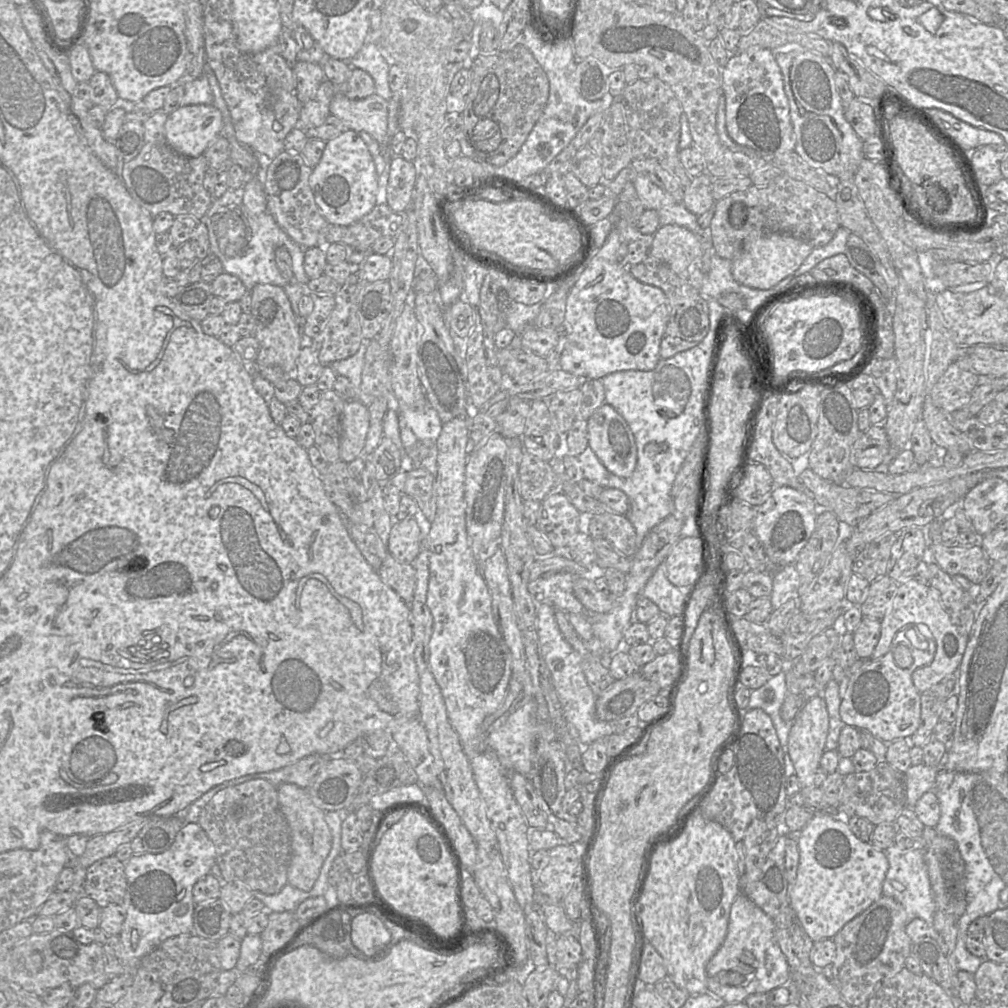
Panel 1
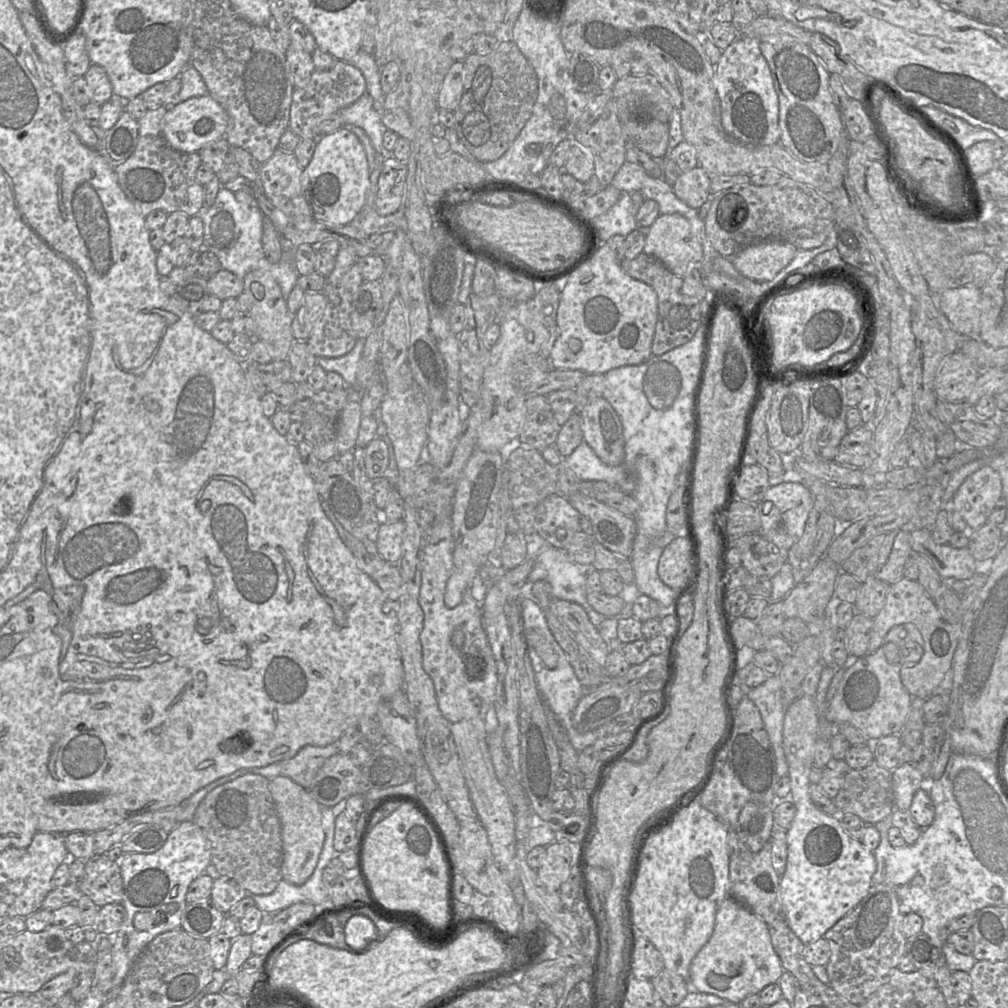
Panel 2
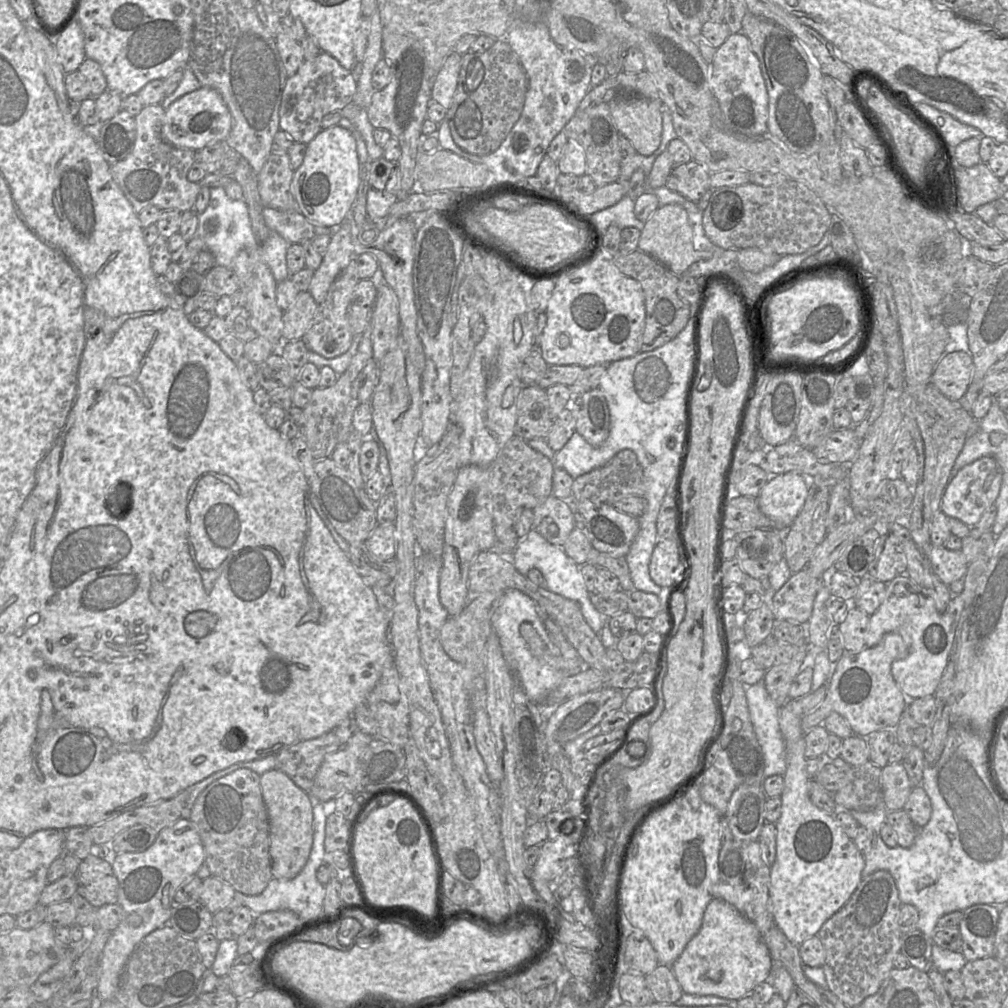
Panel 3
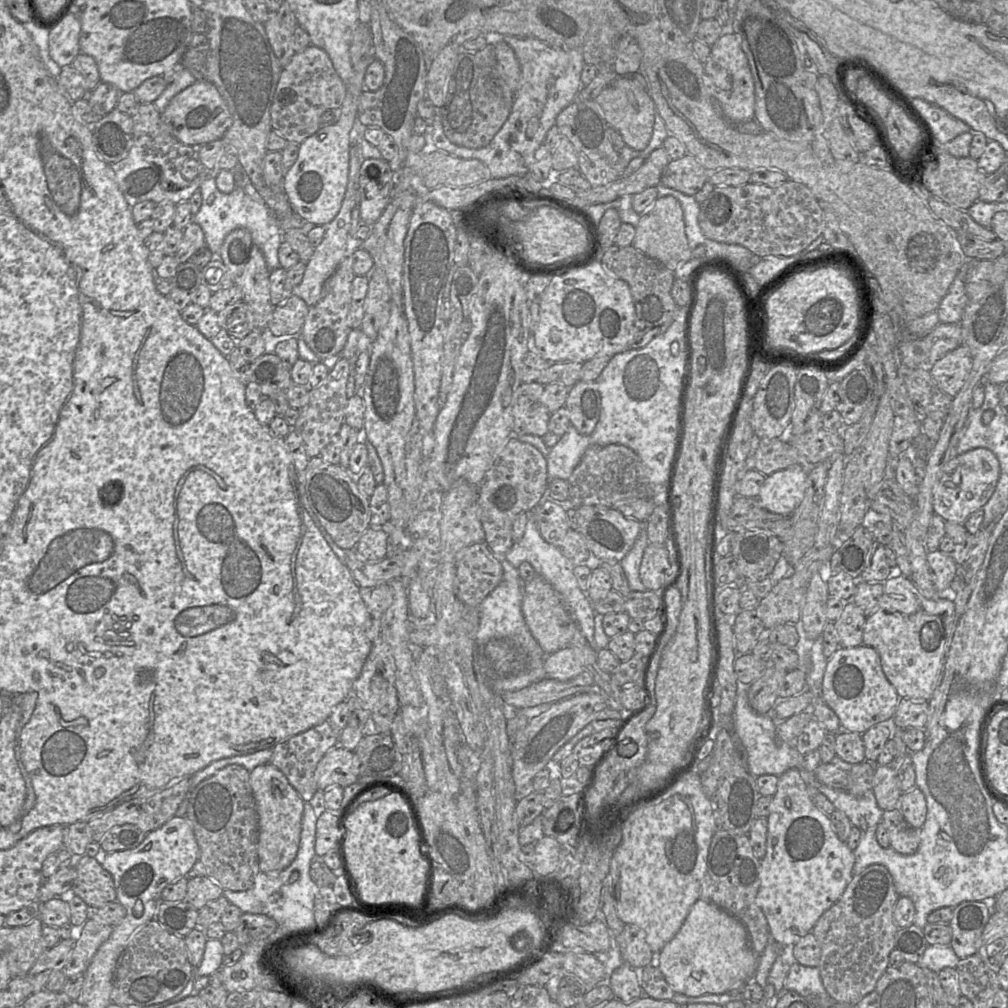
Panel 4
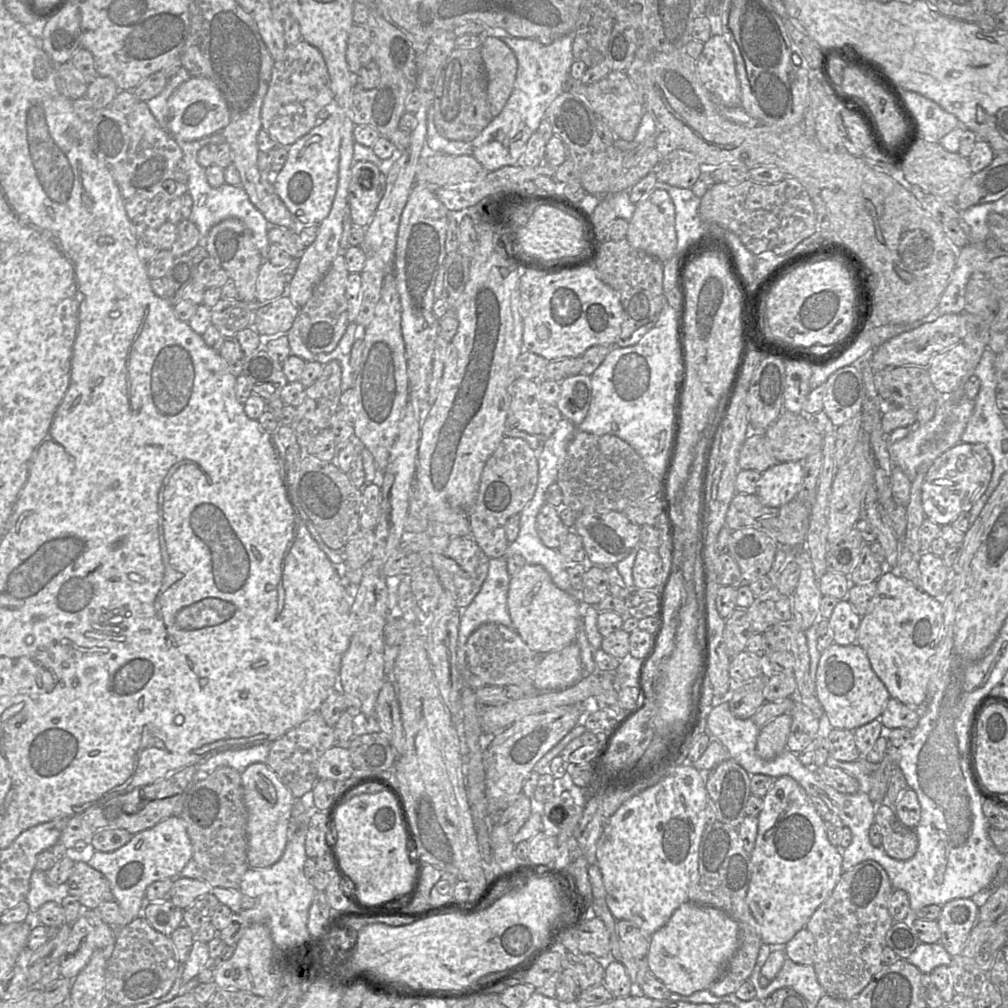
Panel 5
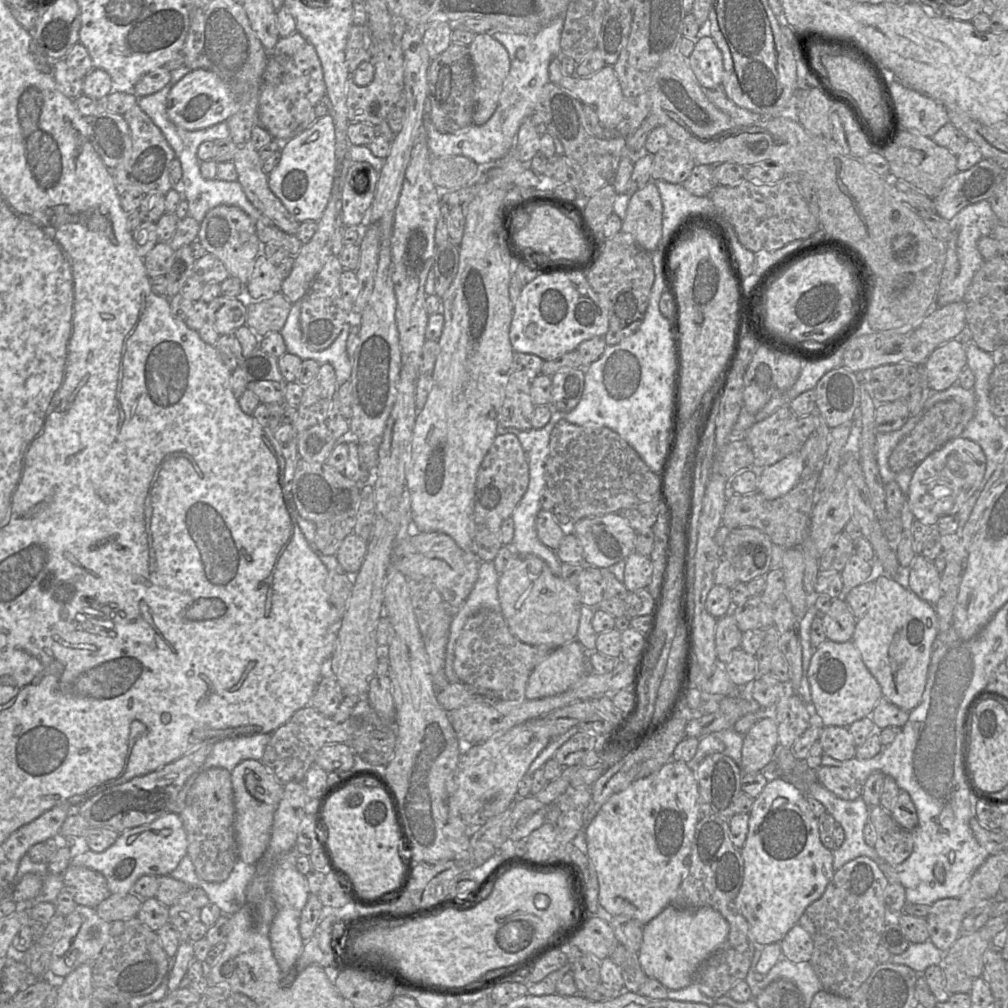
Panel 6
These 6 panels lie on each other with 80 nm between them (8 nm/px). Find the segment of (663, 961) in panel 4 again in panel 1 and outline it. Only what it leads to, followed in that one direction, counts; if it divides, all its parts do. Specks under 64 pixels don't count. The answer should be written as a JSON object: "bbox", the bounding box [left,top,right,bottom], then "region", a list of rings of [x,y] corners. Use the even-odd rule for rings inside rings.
{"bbox":[706,894,791,1003],"region":[[[740,894],[729,914],[726,937],[706,966],[710,995],[721,997],[726,1003],[741,1003],[752,994],[765,994],[791,979],[791,970],[779,948],[771,918],[747,896]]]}

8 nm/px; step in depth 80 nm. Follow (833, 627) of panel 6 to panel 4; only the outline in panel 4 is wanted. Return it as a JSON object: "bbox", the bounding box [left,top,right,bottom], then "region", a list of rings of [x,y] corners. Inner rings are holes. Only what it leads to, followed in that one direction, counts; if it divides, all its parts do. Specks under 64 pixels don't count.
{"bbox":[834,602,866,648],"region":[[[846,602],[841,615],[834,621],[841,647],[853,648],[863,645],[866,618],[858,606],[853,602]]]}

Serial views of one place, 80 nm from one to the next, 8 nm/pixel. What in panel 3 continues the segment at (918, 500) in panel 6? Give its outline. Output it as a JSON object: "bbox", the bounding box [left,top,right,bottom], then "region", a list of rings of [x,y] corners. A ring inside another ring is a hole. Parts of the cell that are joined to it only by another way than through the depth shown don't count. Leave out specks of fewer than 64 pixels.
{"bbox":[940,456,1002,527],"region":[[[983,456],[961,468],[950,479],[942,495],[940,511],[950,518],[957,518],[969,527],[975,526],[983,513],[994,503],[1001,489],[1002,472],[995,458]]]}

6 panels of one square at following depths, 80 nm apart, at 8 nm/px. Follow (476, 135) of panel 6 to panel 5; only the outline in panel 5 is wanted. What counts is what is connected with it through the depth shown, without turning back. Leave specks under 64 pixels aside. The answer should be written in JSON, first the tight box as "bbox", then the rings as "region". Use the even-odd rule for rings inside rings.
{"bbox":[426,34,575,172],"region":[[[574,34],[564,35],[550,43],[511,35],[500,38],[513,50],[518,62],[514,89],[503,110],[474,140],[469,142],[452,141],[441,136],[433,121],[433,110],[428,111],[426,146],[436,153],[472,156],[488,172],[504,166],[517,165],[525,151],[527,141],[545,118],[546,110],[566,89],[570,79],[570,69],[575,61],[572,52],[574,36]]]}

